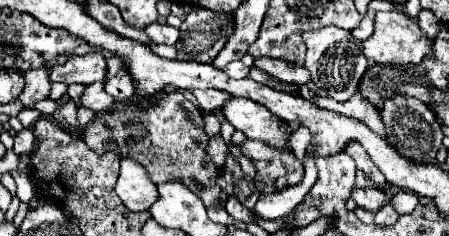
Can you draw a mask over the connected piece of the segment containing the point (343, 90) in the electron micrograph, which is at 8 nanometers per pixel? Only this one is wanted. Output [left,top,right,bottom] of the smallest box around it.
[302,26,368,102]

